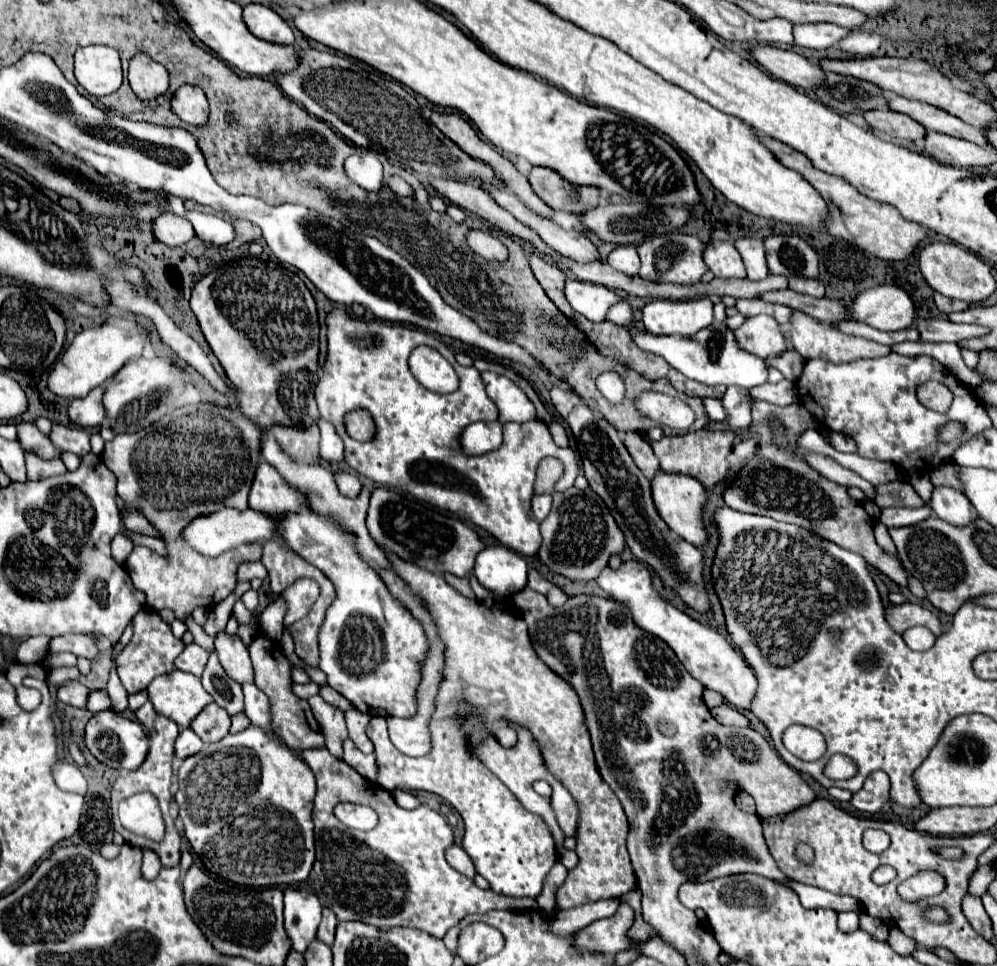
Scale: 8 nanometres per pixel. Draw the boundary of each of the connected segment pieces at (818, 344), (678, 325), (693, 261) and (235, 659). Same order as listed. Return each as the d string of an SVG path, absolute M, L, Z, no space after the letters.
M801 311L791 313L791 341L793 341L795 351L799 355L803 355L805 359L829 359L833 363L849 363L855 359L881 357L881 355L891 353L889 347L885 347L885 345L879 345L869 339L861 339L855 335L845 335L843 331L837 331L835 327L829 327L827 323L821 323Z
M709 297L689 301L657 299L643 307L643 325L651 333L691 337L713 323L713 303Z
M679 231L651 237L637 247L641 259L639 277L655 283L675 283L675 285L693 285L707 273L707 265L703 263L703 249L705 243L693 235L683 235Z
M219 631L215 637L215 651L231 679L235 679L237 683L253 683L249 651L237 635L227 635L225 631Z

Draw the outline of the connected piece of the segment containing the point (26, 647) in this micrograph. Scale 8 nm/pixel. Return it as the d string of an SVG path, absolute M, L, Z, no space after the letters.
M41 635L41 637L31 637L31 639L23 641L23 643L19 645L19 649L17 649L17 661L19 661L21 665L37 663L39 657L47 651L49 641L51 641L51 637L45 637L45 635Z

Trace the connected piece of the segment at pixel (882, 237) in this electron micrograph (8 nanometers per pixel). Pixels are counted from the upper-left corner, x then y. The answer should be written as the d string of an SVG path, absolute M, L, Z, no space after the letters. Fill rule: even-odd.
M759 137L761 143L765 143L773 155L777 155L779 163L797 171L805 181L809 181L815 191L819 191L819 195L825 199L827 203L827 219L823 221L823 227L829 235L837 237L837 239L843 239L851 245L857 245L861 247L863 251L879 257L879 259L885 259L885 261L901 261L901 259L907 259L913 249L917 247L919 241L925 239L925 229L917 223L911 223L907 219L903 219L899 215L899 211L893 207L893 205L887 205L887 203L879 203L879 201L871 201L869 197L861 195L855 187L851 187L845 179L839 179L835 175L825 175L823 171L815 169L811 165L809 159L805 159L803 153L791 149L789 145L785 147L785 143L781 141L775 141L771 137Z

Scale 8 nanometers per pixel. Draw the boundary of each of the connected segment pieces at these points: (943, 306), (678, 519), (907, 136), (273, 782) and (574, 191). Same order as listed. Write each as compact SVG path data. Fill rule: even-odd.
M935 293L935 305L937 305L937 309L939 311L943 311L943 313L953 313L953 311L965 311L967 307L969 307L969 303L963 303L963 301L955 301L955 299L949 299L949 297L945 297L945 295L941 295L941 293Z
M661 471L651 481L651 489L653 489L655 507L657 507L659 515L665 519L665 523L691 545L695 545L699 549L705 547L709 541L709 533L703 523L703 507L707 503L707 493L705 493L703 485L689 475L671 475L667 471Z
M883 109L883 111L867 111L863 119L869 123L873 129L881 129L887 135L891 135L894 143L910 148L911 144L921 145L925 137L925 127L921 127L917 121L913 121L907 115Z
M249 725L237 735L227 735L217 743L207 745L209 757L199 765L201 755L191 755L179 767L179 791L175 795L179 803L179 817L183 821L185 837L189 839L193 851L199 855L207 871L229 879L239 885L253 887L275 887L275 885L295 885L309 877L315 859L313 841L312 809L316 794L316 779L309 765L299 753L291 751L279 739L269 739L261 727ZM219 749L229 749L227 765L217 763L211 753ZM249 799L255 803L249 805Z
M533 167L529 173L529 183L533 191L555 211L585 213L597 207L599 201L597 187L571 185L549 167Z

